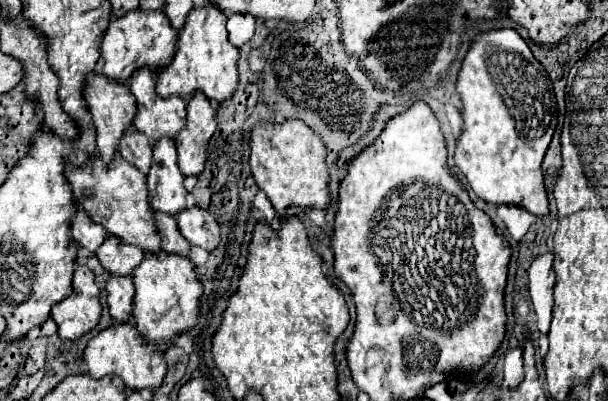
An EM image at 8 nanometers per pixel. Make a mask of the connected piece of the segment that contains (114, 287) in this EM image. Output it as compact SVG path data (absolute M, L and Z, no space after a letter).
M104 271L108 277L104 283L104 291L108 293L106 301L110 307L110 315L114 321L128 321L132 315L132 277L130 275L114 275Z

